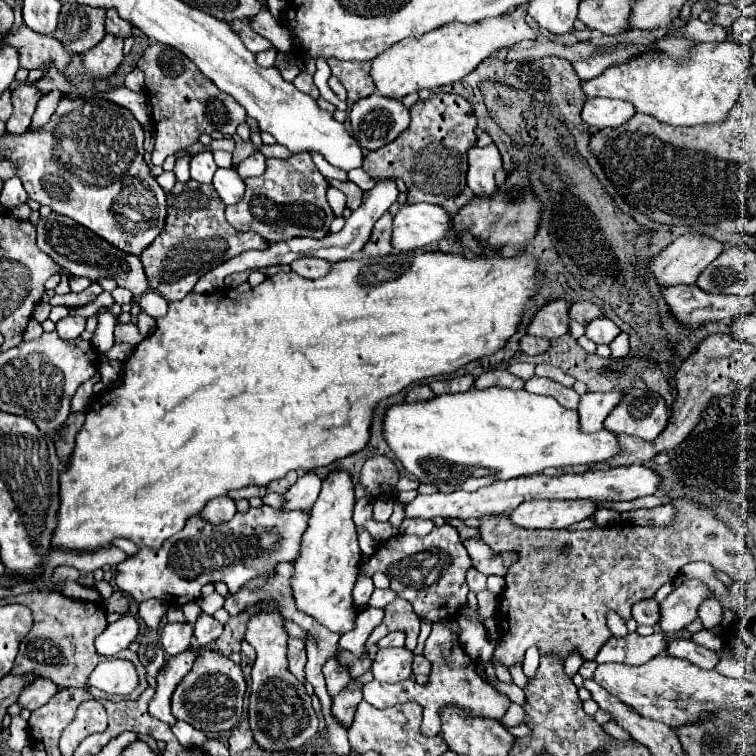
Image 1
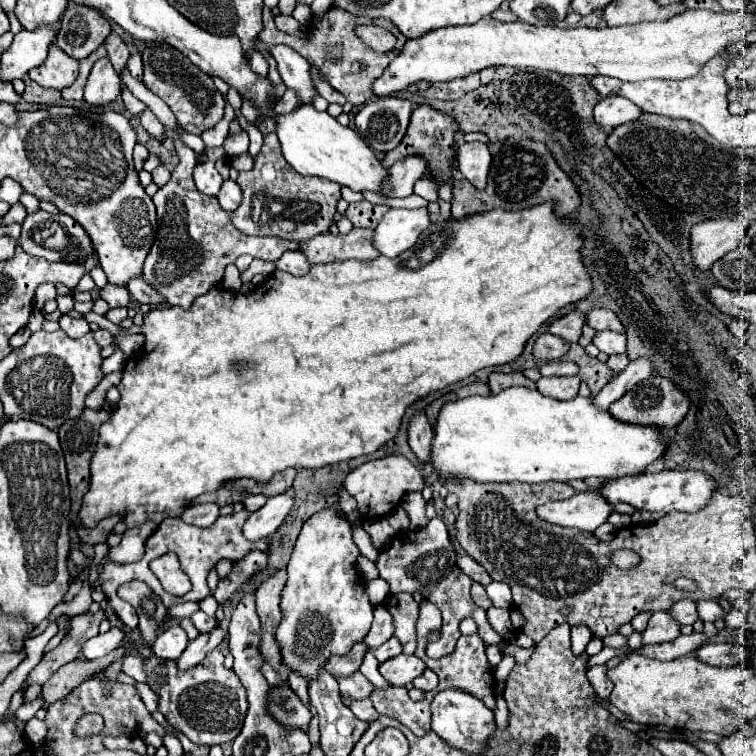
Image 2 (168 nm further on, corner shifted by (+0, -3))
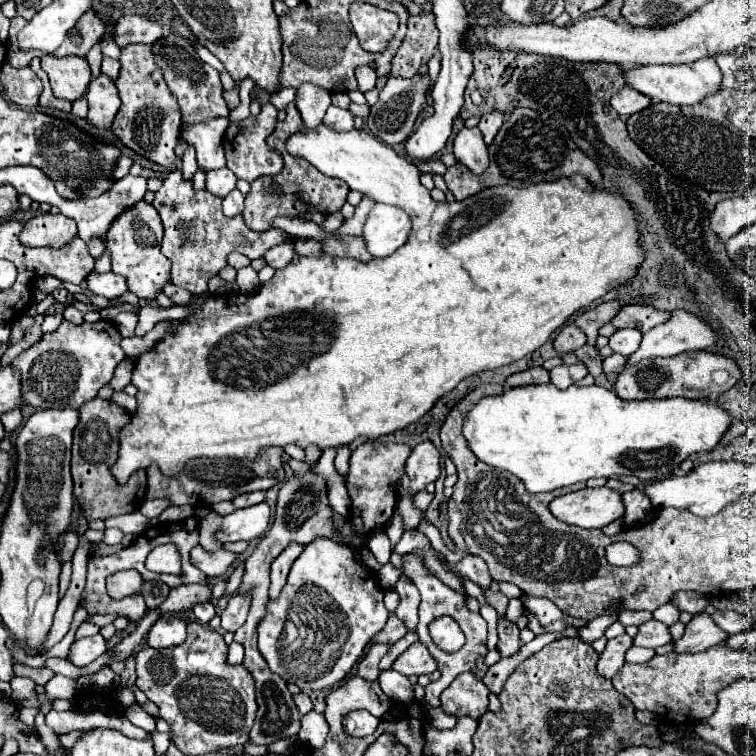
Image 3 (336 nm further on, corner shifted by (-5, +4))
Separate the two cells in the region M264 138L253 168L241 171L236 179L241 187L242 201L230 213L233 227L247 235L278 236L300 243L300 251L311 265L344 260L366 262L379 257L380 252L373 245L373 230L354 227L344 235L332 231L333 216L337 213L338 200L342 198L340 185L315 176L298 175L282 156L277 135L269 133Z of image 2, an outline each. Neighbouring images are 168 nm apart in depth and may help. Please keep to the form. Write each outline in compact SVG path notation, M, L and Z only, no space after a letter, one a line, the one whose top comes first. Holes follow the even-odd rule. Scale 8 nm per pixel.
M269 133L264 138L261 152L254 159L253 168L241 171L236 179L241 187L242 201L230 213L233 227L243 234L258 237L278 236L296 243L332 232L335 226L333 216L337 213L338 200L342 198L340 185L315 176L298 175L282 156L277 135Z
M357 227L344 235L326 232L300 242L300 251L311 265L344 260L372 261L380 255L373 245L373 235L373 230Z

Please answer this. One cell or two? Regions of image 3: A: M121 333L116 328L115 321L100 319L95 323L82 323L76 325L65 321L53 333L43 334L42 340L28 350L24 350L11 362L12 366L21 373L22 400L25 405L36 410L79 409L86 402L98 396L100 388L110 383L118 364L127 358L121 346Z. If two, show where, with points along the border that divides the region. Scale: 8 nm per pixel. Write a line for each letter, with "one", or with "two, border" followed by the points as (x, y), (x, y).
A: one

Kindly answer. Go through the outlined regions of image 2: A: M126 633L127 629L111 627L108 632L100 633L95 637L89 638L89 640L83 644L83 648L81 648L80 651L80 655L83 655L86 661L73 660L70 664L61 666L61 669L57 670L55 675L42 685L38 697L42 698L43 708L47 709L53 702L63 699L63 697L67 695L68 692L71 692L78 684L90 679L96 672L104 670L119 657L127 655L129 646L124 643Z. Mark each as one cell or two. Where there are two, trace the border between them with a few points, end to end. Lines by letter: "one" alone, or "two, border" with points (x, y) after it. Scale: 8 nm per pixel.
A: two, border (125, 644), (120, 645), (103, 657), (86, 661)

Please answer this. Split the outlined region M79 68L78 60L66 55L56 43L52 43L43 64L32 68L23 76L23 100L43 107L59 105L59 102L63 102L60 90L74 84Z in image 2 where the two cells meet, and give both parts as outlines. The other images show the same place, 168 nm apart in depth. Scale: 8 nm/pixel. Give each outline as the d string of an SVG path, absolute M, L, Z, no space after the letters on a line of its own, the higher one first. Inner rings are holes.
M56 43L48 48L48 56L43 64L27 72L29 78L45 88L67 89L74 84L79 73L79 61L61 51Z
M25 74L22 80L25 86L22 98L25 102L37 105L40 104L43 107L48 105L59 105L59 102L63 102L61 91L58 91L55 88L45 88L44 86L40 86L37 82L31 80L28 74Z

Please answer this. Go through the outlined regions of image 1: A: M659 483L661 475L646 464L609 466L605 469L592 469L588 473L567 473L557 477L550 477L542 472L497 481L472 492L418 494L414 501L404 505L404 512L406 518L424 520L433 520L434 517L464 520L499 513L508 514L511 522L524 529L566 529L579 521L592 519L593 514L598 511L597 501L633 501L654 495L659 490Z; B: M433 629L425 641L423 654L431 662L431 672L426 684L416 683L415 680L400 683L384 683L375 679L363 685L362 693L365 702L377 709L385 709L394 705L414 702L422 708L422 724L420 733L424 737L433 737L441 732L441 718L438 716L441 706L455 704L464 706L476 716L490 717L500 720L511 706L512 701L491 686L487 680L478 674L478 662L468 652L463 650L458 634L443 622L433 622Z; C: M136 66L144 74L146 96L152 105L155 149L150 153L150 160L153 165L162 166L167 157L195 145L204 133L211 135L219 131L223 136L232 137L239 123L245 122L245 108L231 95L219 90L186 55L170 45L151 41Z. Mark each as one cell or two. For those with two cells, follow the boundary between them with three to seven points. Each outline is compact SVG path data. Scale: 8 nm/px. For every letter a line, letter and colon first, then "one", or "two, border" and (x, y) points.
A: two, border (596, 501), (588, 498), (532, 498), (521, 502), (507, 513)
B: one
C: one

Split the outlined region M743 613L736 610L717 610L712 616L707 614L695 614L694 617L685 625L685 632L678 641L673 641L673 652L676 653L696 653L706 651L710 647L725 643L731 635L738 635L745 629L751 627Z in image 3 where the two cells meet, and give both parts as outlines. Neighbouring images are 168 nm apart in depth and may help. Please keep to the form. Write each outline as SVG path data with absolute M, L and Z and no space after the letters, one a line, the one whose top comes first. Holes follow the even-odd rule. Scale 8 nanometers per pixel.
M716 609L715 613L712 613L712 619L720 629L729 633L729 635L738 635L738 633L742 633L742 631L751 627L748 617L736 610Z
M695 614L685 625L685 632L678 641L673 641L673 652L696 653L706 651L710 647L725 643L731 635L720 629L712 616Z

